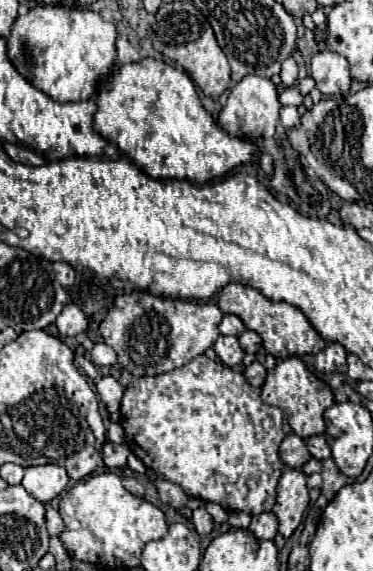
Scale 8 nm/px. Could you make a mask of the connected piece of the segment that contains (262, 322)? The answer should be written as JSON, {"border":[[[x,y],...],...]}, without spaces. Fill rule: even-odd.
{"border":[[[231,282],[219,292],[219,308],[225,314],[235,314],[239,316],[245,326],[253,332],[257,332],[263,340],[263,346],[269,354],[273,354],[277,360],[285,360],[289,356],[305,356],[305,354],[315,354],[325,348],[325,340],[317,334],[317,330],[309,324],[305,314],[285,302],[271,302],[265,296],[261,296],[259,290]]]}

